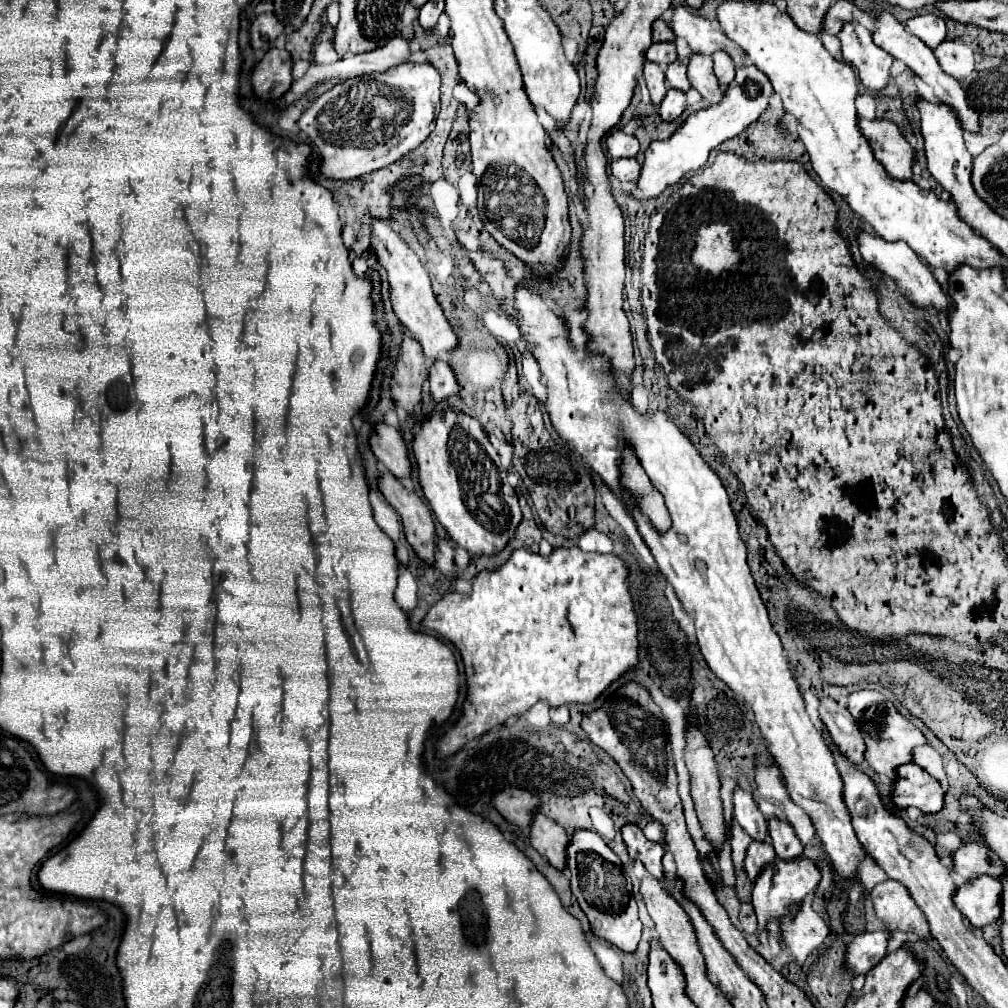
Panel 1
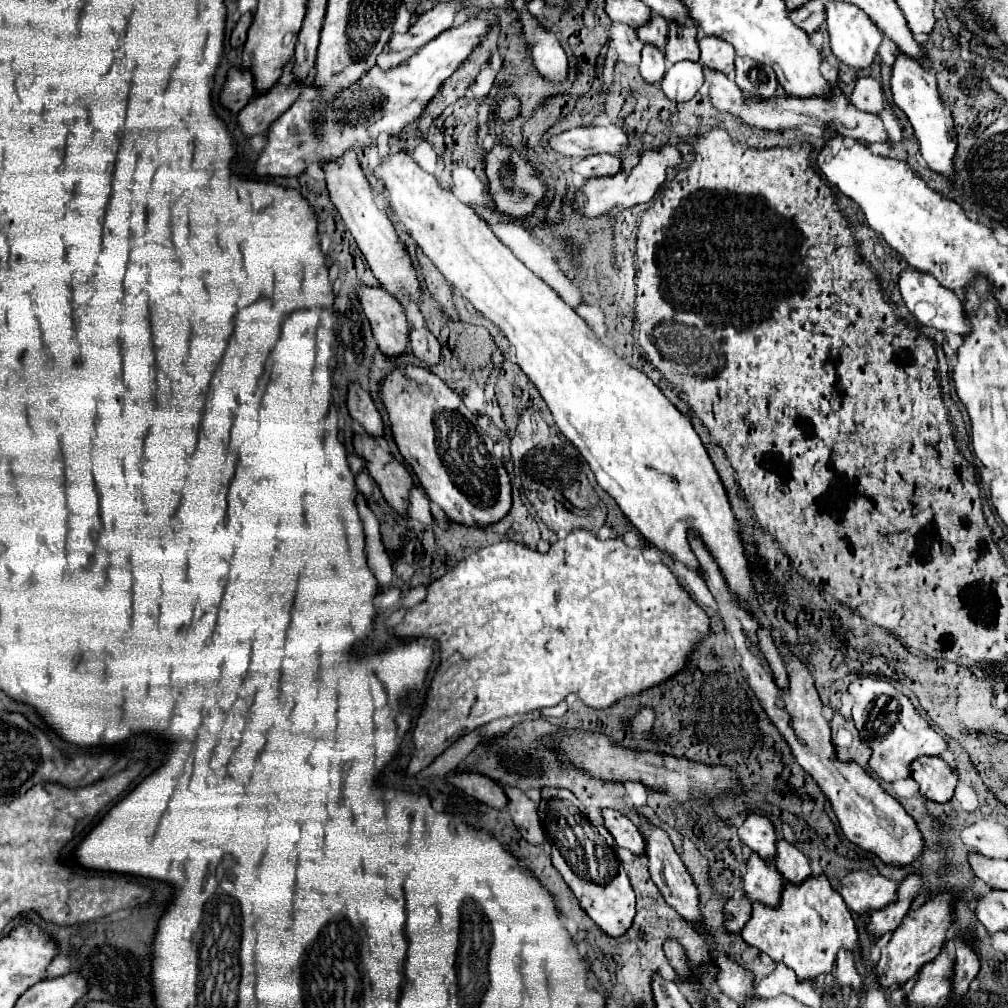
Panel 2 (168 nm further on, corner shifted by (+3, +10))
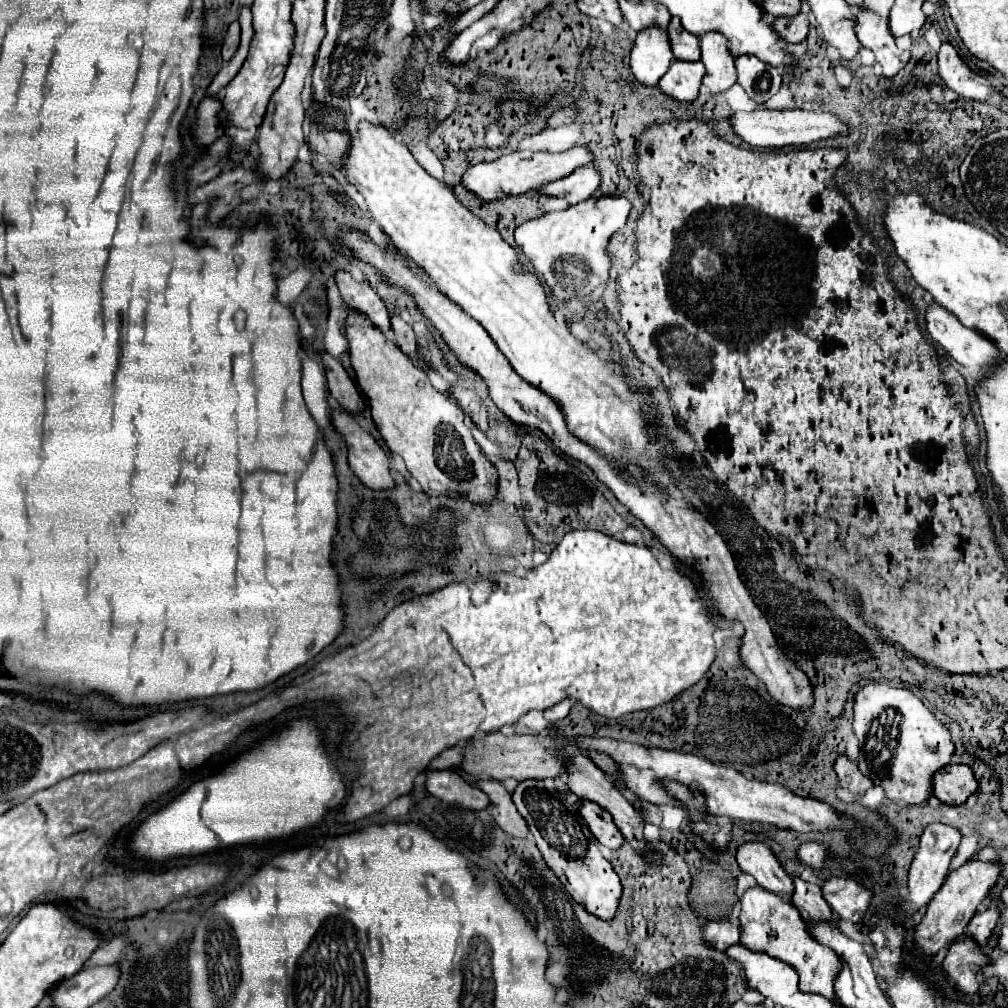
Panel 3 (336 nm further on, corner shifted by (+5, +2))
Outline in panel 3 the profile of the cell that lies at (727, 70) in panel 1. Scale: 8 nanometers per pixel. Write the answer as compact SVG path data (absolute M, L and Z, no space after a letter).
M708 32L708 36L702 36L702 62L706 66L706 74L702 84L712 92L720 92L730 88L736 82L736 70L734 70L734 58L728 52L724 36L718 32Z

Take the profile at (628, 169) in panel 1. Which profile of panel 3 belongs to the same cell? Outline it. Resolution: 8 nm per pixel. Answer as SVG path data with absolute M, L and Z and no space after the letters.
M584 166L584 168L576 168L576 172L568 174L566 178L550 182L540 192L548 196L562 196L570 204L576 204L576 202L588 200L598 190L600 182L602 182L600 172L596 172L594 166Z

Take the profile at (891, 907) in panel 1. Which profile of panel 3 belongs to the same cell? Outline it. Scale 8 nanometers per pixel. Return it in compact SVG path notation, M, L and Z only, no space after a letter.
M830 878L822 886L822 894L830 908L842 918L858 924L874 898L874 892L854 878Z

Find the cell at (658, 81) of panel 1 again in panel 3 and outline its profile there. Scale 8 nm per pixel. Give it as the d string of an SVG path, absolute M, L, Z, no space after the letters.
M646 28L636 36L630 68L638 82L656 86L672 64L672 52L668 52L668 36L660 28Z

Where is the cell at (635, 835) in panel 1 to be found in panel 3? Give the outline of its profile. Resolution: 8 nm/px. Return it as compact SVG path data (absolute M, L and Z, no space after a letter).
M584 802L580 806L580 814L586 820L588 828L592 828L592 834L596 836L596 840L610 848L610 850L618 850L624 844L624 836L622 832L616 828L612 816L608 812L604 812L598 804L592 802Z

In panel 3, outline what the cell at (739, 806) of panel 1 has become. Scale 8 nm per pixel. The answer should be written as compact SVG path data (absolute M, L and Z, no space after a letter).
M744 842L738 846L736 860L740 870L752 874L756 882L774 894L792 894L792 878L780 866L780 860L766 842Z

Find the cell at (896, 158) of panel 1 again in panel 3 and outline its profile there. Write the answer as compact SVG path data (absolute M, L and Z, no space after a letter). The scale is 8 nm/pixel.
M760 108L754 112L732 112L728 118L734 134L738 134L744 142L758 146L758 148L782 148L782 146L802 146L818 140L828 140L836 136L846 136L850 134L850 128L834 114L816 114L816 112L806 112L802 108L794 110L768 110Z

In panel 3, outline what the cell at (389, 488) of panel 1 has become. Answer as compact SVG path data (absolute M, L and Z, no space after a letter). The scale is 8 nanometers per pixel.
M332 410L332 424L344 436L348 446L348 464L362 484L370 490L394 488L396 484L390 474L388 454L380 448L380 444L344 410Z

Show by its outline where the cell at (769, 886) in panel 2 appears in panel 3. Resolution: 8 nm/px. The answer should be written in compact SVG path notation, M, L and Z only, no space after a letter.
M762 886L748 888L742 898L742 912L740 912L740 924L742 924L742 936L740 944L748 946L750 950L768 952L770 956L784 960L786 964L794 966L800 974L800 986L804 992L816 992L826 998L834 998L834 978L840 970L840 958L826 946L818 944L808 930L804 928L804 920L796 912L790 900L784 900L778 894L772 894L764 890Z

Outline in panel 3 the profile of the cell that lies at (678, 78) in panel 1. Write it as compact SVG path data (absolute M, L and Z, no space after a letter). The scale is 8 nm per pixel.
M676 18L670 20L668 38L670 38L670 50L672 50L676 60L686 60L686 62L700 60L698 38L692 36L690 32L684 32L680 20L676 20Z

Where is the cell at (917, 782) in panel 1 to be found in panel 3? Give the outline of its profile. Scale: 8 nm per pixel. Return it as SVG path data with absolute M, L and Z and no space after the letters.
M948 764L940 768L932 778L932 796L948 806L964 804L966 798L976 792L978 782L972 770L964 764Z

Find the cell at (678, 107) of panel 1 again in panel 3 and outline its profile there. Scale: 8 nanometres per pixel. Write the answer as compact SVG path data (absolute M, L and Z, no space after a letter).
M672 62L670 70L660 78L658 88L680 102L692 102L698 98L698 90L702 86L704 76L704 64L700 62Z

